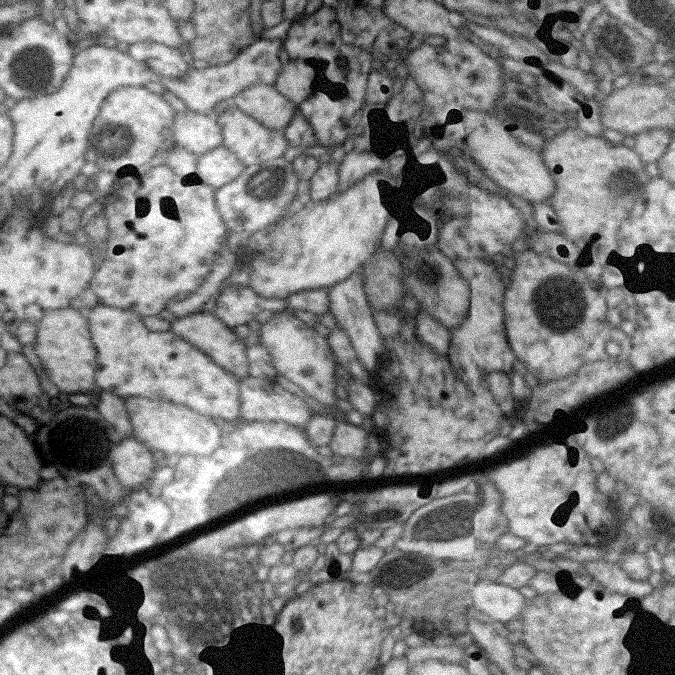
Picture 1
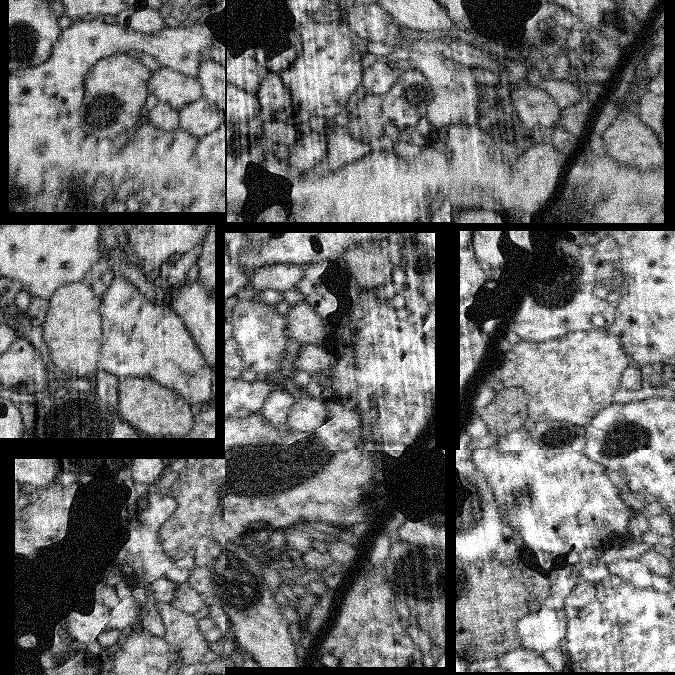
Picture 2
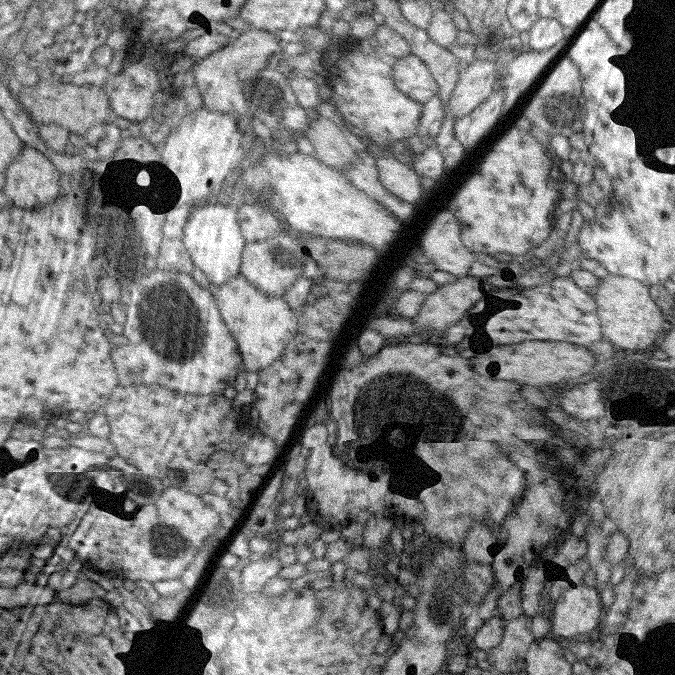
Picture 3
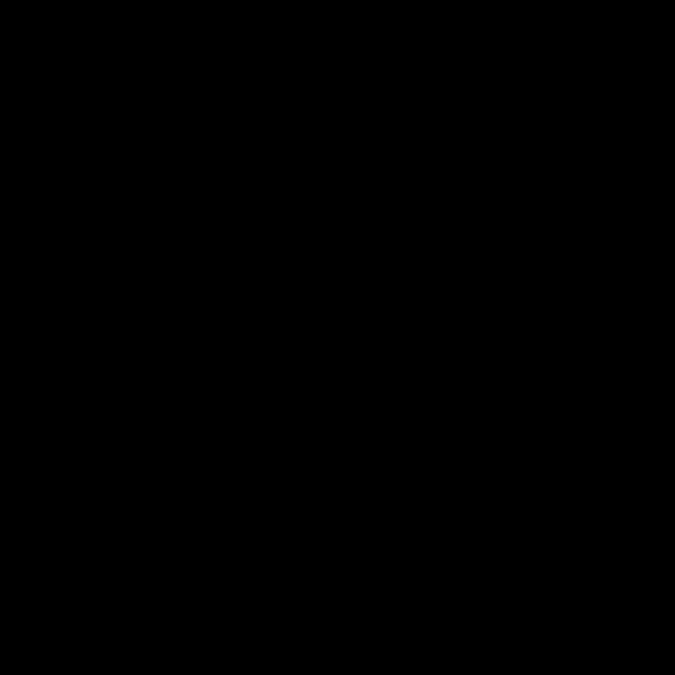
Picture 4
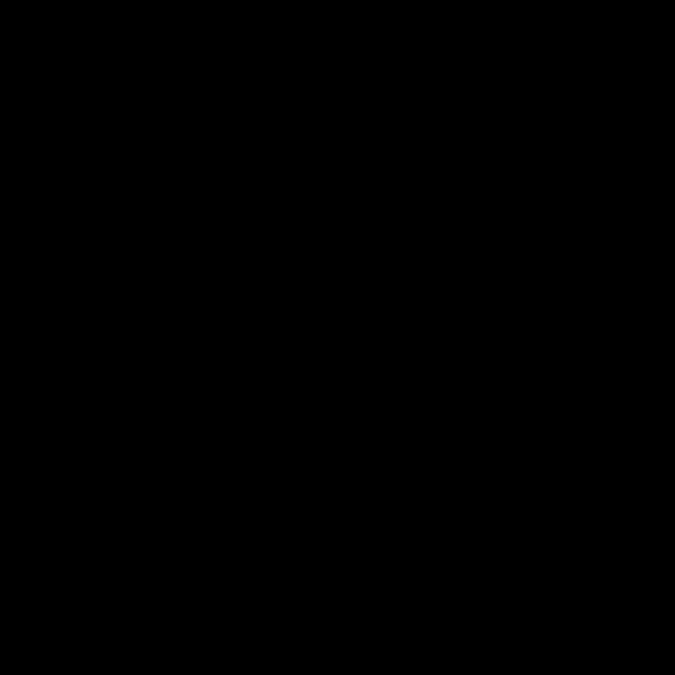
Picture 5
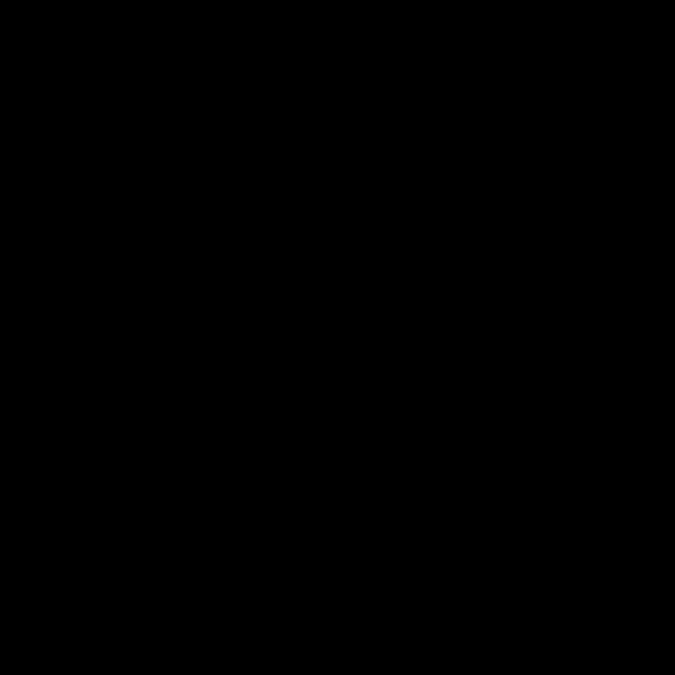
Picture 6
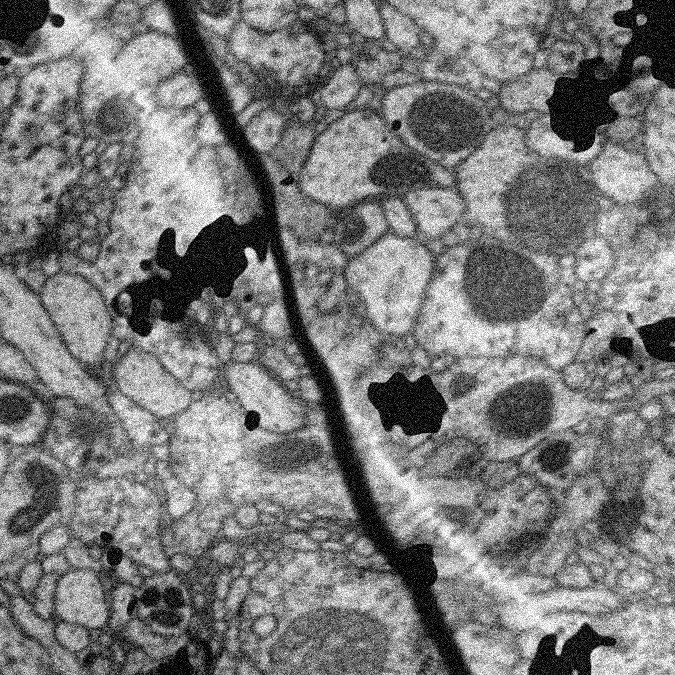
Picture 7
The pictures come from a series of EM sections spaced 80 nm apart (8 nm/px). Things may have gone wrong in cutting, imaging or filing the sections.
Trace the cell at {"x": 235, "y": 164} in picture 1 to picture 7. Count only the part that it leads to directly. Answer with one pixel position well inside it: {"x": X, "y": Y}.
{"x": 177, "y": 89}

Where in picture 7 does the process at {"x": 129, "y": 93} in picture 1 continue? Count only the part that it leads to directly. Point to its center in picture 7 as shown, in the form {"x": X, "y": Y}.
{"x": 115, "y": 101}

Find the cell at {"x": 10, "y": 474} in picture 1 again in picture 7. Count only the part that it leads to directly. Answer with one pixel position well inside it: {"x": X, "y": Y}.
{"x": 9, "y": 412}

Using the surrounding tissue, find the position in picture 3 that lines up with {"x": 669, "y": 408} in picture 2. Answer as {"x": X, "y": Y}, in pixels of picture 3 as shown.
{"x": 60, "y": 452}

